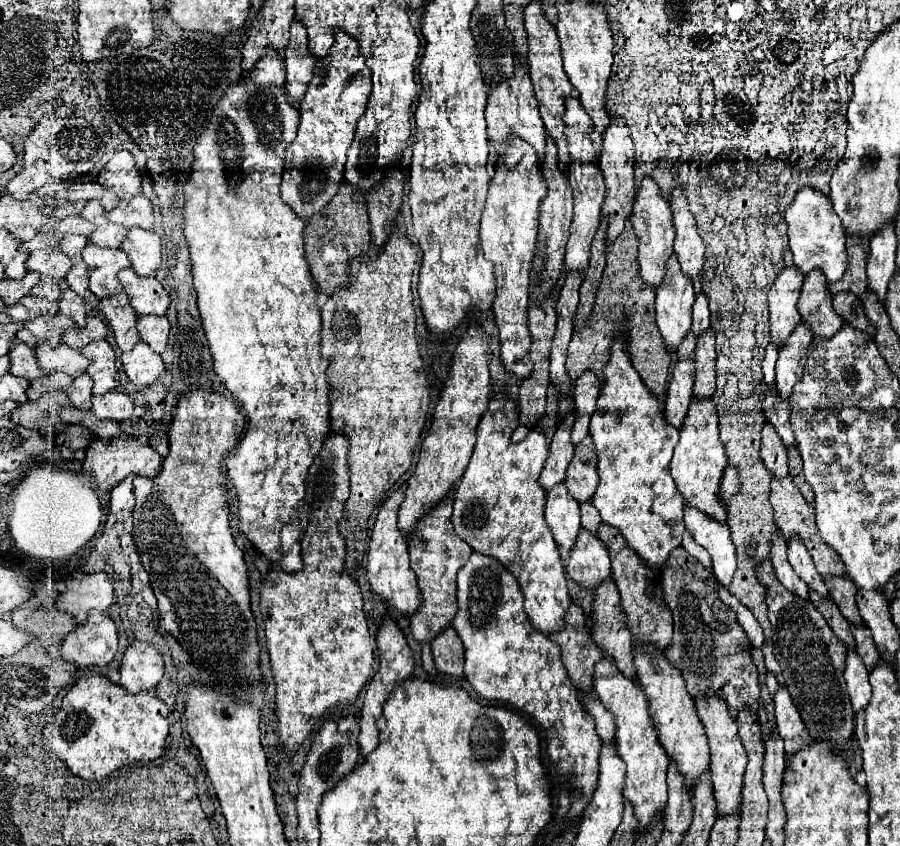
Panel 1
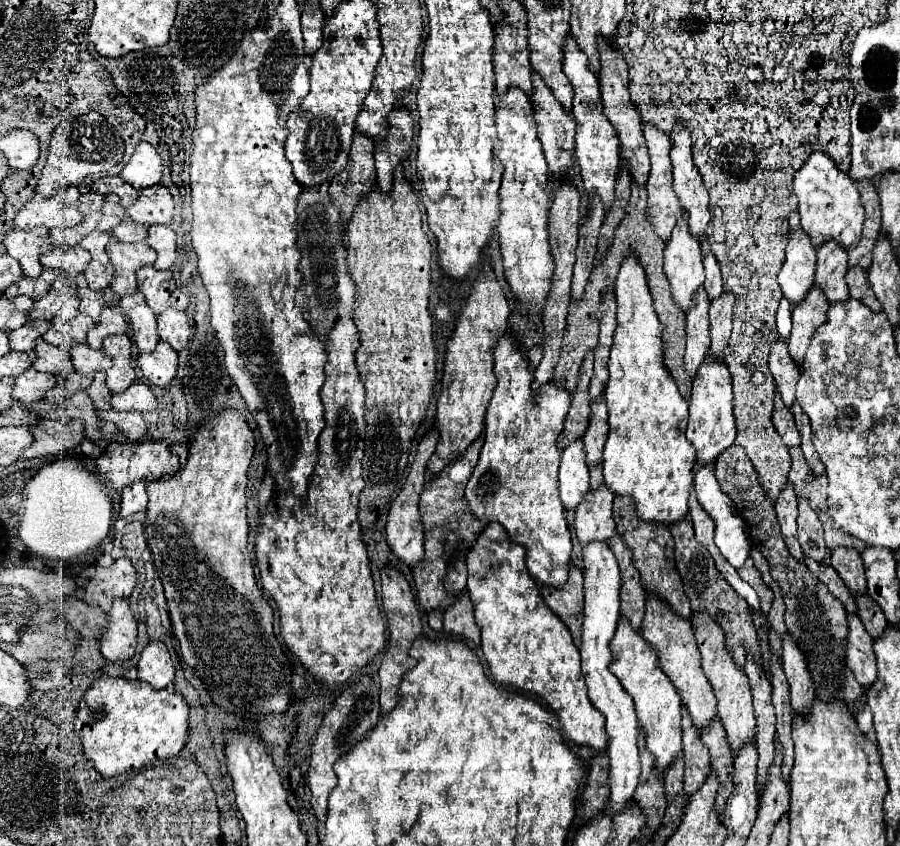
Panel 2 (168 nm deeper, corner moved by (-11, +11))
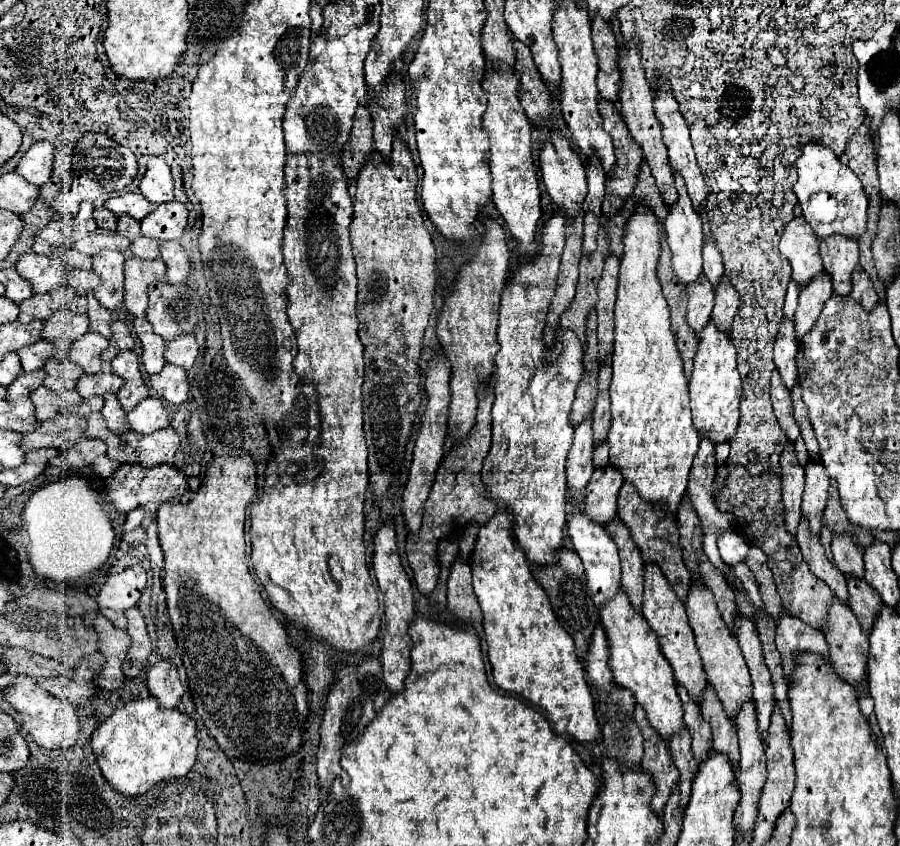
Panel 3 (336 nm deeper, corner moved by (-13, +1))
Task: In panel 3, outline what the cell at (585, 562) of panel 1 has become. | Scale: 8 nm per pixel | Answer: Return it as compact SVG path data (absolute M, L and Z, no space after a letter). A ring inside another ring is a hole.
M612 464L604 468L596 468L584 494L586 494L586 510L594 522L600 522L602 526L612 520L616 514L616 500L618 490L624 484L624 478L620 470Z

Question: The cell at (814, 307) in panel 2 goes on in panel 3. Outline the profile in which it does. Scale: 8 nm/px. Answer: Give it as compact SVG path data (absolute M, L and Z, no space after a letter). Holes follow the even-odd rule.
M820 272L818 276L814 276L802 290L800 290L800 300L798 300L798 308L794 314L794 324L796 324L796 332L798 332L798 340L814 326L816 318L822 312L824 302L832 296L834 288L832 288L832 280L828 274Z

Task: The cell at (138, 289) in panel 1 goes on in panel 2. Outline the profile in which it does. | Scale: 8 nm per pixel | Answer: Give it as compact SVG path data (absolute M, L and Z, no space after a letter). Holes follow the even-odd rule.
M142 266L136 272L138 290L144 294L146 304L154 314L164 312L166 308L186 310L188 298L176 288L174 276L170 270L156 270L154 266Z

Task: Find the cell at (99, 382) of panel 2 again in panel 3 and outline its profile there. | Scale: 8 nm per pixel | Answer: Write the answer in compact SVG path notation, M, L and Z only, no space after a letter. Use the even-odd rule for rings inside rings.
M108 392L108 394L104 394L104 400L106 400L106 404L104 404L104 408L102 408L102 416L104 416L108 428L110 428L112 432L116 432L116 434L130 432L132 428L130 428L130 424L128 424L128 420L126 420L126 412L122 410L122 406L120 406L116 394L110 394L110 392Z

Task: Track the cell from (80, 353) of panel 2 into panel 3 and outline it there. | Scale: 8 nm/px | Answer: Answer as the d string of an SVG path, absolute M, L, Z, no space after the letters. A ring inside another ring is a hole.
M102 372L102 374L84 374L84 378L80 378L80 382L76 384L76 392L88 400L92 396L102 396L102 394L116 394L120 388L124 386L122 378L110 372Z

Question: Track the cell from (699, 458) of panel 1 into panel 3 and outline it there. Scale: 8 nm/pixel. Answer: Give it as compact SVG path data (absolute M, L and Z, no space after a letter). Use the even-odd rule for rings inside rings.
M714 320L698 332L698 350L690 376L690 406L694 428L708 434L714 442L728 442L738 426L738 406L742 396L742 380L736 368L736 348L728 332L722 332Z

